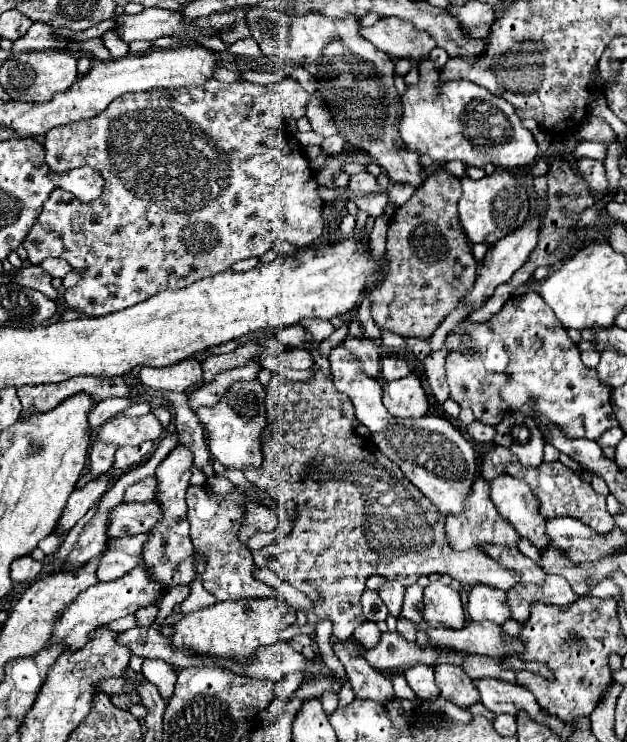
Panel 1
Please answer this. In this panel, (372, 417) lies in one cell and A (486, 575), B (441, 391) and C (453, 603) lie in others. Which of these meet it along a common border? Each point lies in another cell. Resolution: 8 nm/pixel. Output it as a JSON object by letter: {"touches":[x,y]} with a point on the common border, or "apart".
{"A":{"touches":[346,398]},"B":"apart","C":"apart"}

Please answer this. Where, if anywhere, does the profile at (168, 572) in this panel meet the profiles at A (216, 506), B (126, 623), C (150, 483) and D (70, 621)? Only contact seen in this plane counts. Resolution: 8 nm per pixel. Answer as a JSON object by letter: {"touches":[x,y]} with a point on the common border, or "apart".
{"A":{"touches":[187,519]},"B":"apart","C":{"touches":[157,485]},"D":{"touches":[153,576]}}

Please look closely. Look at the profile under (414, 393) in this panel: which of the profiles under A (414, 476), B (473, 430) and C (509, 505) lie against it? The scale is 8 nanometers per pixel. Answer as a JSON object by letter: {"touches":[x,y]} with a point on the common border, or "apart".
{"A":{"touches":[411,417]},"B":"apart","C":"apart"}

